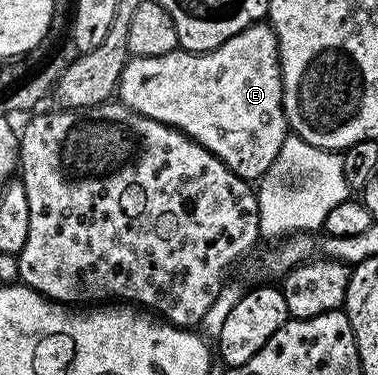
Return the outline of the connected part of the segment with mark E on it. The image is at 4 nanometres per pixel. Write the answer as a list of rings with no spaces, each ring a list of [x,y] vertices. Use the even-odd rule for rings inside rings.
[[[264,20],[255,22],[253,26],[247,26],[245,30],[238,32],[238,36],[230,36],[230,40],[226,40],[218,48],[214,48],[213,50],[193,52],[183,48],[177,48],[177,50],[170,52],[166,56],[129,57],[128,63],[125,64],[124,71],[120,77],[118,98],[119,101],[123,102],[125,106],[129,106],[134,112],[138,112],[150,120],[158,120],[162,124],[173,126],[176,130],[181,130],[187,138],[192,138],[198,144],[202,144],[202,148],[206,148],[211,154],[218,156],[218,160],[222,160],[222,164],[226,164],[226,168],[233,170],[238,177],[249,180],[259,180],[272,169],[272,165],[282,148],[282,144],[290,136],[288,121],[284,115],[284,93],[282,92],[282,76],[280,75],[280,49],[278,48],[278,40],[271,25]]]

